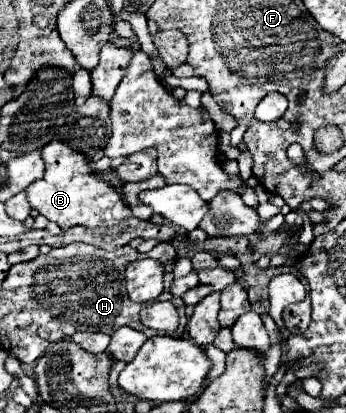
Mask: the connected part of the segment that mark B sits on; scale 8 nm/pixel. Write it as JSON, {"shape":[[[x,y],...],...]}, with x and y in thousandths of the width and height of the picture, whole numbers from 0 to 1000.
{"shape":[[[150,341],[121,361],[121,385],[133,395],[133,424],[75,458],[81,487],[92,506],[104,506],[139,535],[168,540],[179,559],[214,545],[237,545],[254,554],[324,550],[382,525],[382,511],[358,496],[347,467],[306,438],[289,438],[289,429],[254,419],[260,390],[243,375],[220,370],[173,341]]]}

